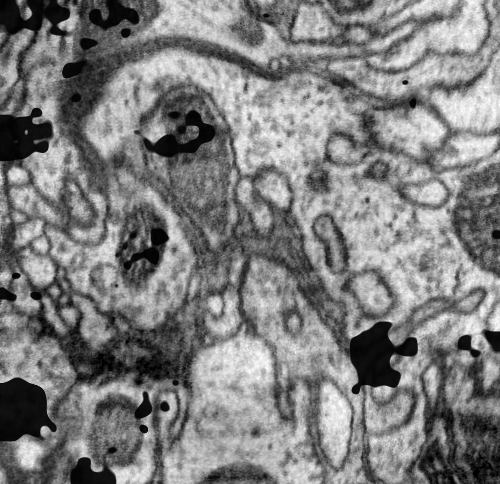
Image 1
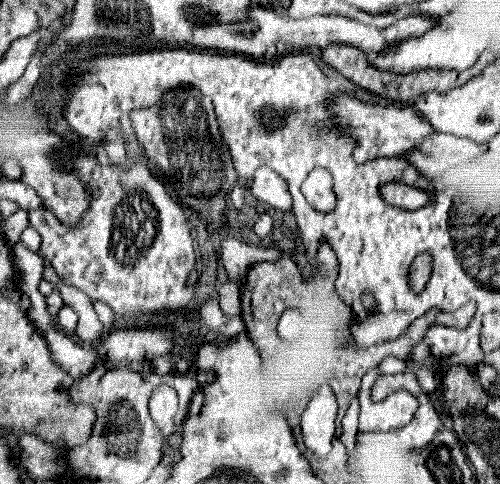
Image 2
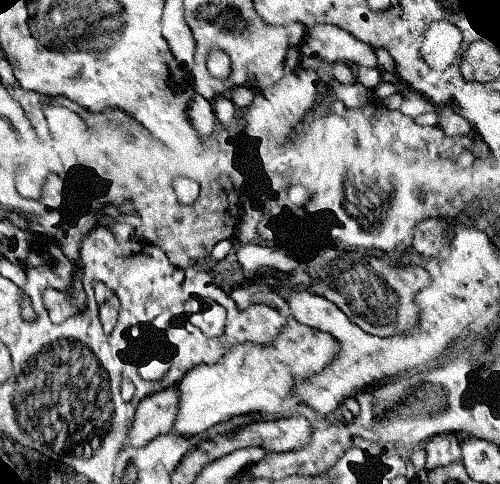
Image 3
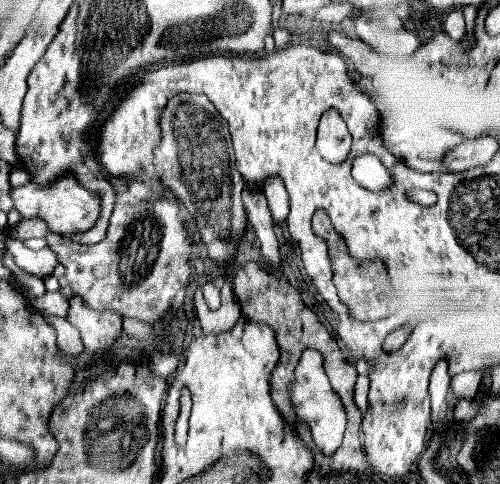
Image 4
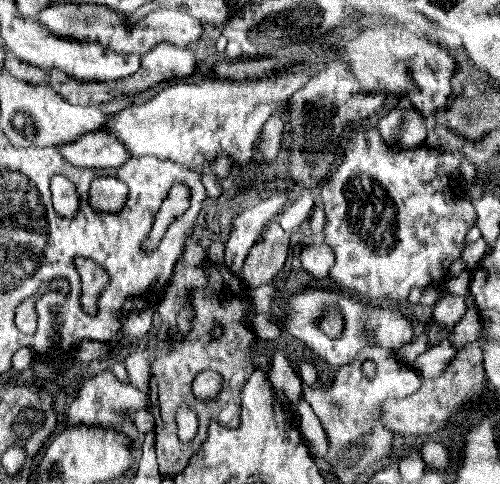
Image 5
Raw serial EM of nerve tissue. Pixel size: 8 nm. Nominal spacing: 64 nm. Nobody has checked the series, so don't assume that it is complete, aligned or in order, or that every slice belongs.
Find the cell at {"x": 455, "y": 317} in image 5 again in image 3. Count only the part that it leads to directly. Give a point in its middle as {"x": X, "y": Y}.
{"x": 369, "y": 78}

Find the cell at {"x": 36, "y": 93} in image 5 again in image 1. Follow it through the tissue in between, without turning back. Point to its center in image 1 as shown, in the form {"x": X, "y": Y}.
{"x": 482, "y": 107}

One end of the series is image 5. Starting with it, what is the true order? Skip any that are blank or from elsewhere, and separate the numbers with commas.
5, 3, 2, 1, 4

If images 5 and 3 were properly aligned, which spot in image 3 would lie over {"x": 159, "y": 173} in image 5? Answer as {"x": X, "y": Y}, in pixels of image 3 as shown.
{"x": 203, "y": 345}

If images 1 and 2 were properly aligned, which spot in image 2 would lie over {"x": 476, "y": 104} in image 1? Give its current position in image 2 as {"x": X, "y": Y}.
{"x": 472, "y": 109}

